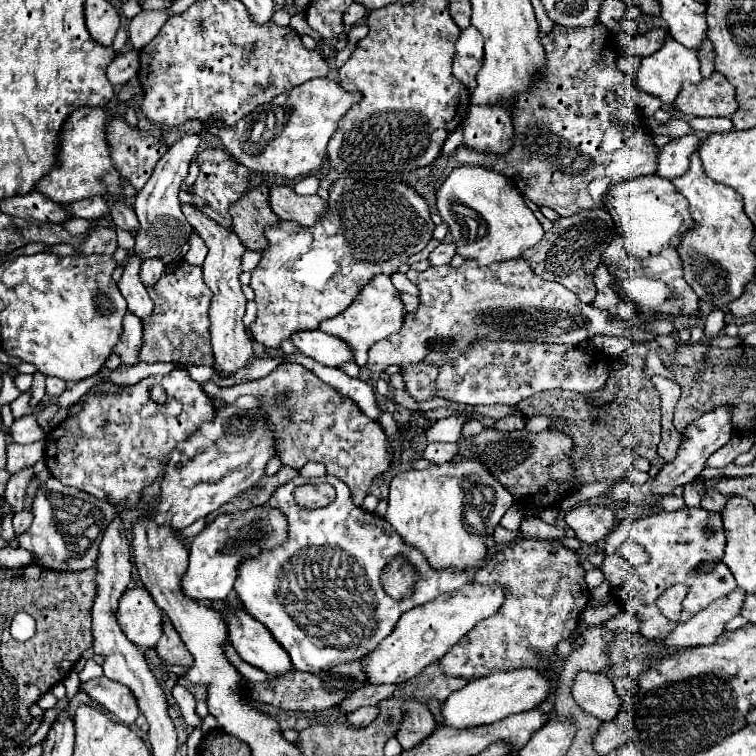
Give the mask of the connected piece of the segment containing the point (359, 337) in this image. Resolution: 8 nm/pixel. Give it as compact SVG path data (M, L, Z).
M381 274L381 276L375 276L375 280L371 280L361 290L361 294L355 298L355 302L347 310L343 310L341 314L337 314L333 318L323 320L319 328L321 328L321 332L325 332L329 336L335 336L335 338L347 342L353 350L355 362L359 366L365 366L367 364L367 350L375 342L389 338L393 332L399 332L403 314L405 314L405 306L401 304L401 300L397 300L397 290L391 284L391 278Z

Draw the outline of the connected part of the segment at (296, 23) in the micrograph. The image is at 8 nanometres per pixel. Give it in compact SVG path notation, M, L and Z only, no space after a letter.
M298 13L291 17L290 27L293 28L299 35L311 35L316 38L317 32L309 27L303 14Z

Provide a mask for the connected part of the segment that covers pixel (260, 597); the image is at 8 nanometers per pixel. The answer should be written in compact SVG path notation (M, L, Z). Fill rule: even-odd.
M297 476L297 480L291 480L283 486L279 486L271 498L263 506L265 510L279 510L285 520L287 520L287 540L283 546L273 548L273 550L261 550L259 556L251 560L243 560L237 568L237 580L233 590L237 592L239 600L243 602L245 610L259 620L271 636L285 648L285 652L291 658L293 670L297 672L311 672L317 674L319 670L329 670L341 662L353 662L363 656L367 656L397 624L397 618L425 602L435 600L441 594L455 592L463 584L469 582L469 572L461 570L435 570L431 564L425 560L425 556L409 546L399 532L381 516L375 512L365 512L363 508L355 506L351 500L351 492L345 482L337 480L335 476L321 476L321 478L303 478ZM311 482L327 482L337 490L337 498L317 510L307 510L299 508L293 500L293 490L297 484L311 484ZM397 554L403 554L413 562L419 570L419 580L415 584L415 592L407 600L393 600L389 598L383 588L381 588L381 572L387 566L391 558Z

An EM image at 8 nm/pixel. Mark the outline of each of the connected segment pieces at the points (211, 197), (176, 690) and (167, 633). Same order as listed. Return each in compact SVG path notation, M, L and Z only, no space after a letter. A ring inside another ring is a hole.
M207 148L207 150L199 152L199 154L195 156L195 162L197 162L197 166L199 166L201 172L199 172L199 178L197 178L195 184L193 184L193 188L195 188L193 194L197 194L197 196L201 196L201 198L207 200L207 206L203 206L201 210L203 210L209 218L213 218L217 224L231 228L231 220L229 220L227 210L229 210L229 204L233 204L237 198L241 198L243 192L249 188L249 170L247 170L245 166L237 164L237 162L235 162L225 150L221 150L221 148Z
M175 684L173 690L171 690L171 696L177 700L185 724L187 724L187 726L193 726L193 728L199 728L201 722L199 722L199 716L197 716L197 712L195 712L195 698L193 698L193 694L191 694L187 688Z
M165 616L165 620L163 620L163 634L161 634L161 638L159 638L159 642L155 644L155 652L157 652L157 656L161 658L161 660L165 660L167 664L171 664L171 666L187 666L187 668L191 668L193 664L191 664L191 656L189 656L189 650L187 650L187 646L183 644L183 640L179 638L179 634L177 634L177 630L173 628L173 624L167 620L167 616Z

